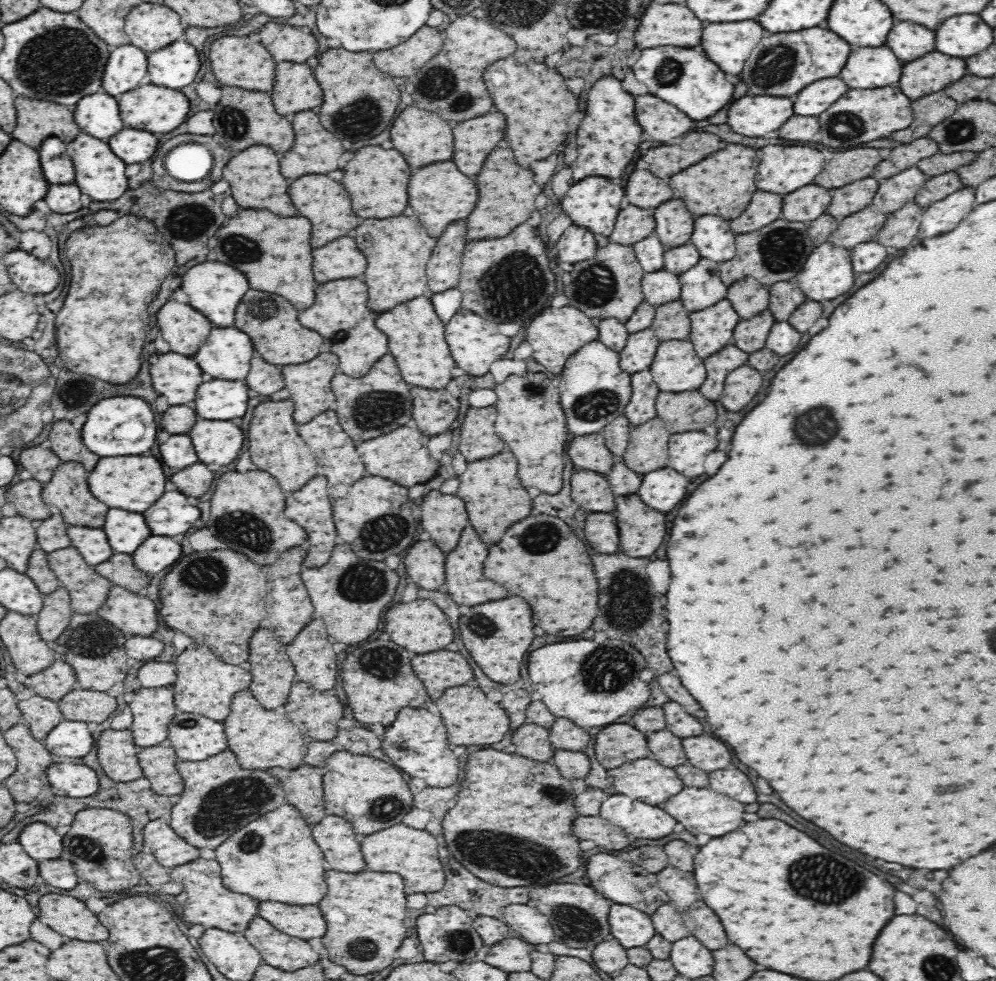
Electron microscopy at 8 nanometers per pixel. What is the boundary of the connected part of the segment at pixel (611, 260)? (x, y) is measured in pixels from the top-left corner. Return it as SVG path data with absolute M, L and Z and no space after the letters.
M608 243L606 247L598 248L591 259L576 263L568 271L572 282L566 284L564 294L568 296L570 306L582 310L590 318L617 318L625 323L636 306L645 301L641 280L646 272L636 259L632 245Z

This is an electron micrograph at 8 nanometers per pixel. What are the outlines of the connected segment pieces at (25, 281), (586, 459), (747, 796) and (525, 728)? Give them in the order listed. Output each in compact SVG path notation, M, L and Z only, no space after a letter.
M12 250L6 254L4 264L12 282L28 294L48 294L56 288L60 274L56 268L24 250Z
M601 431L574 438L568 446L568 454L578 468L596 470L600 474L608 474L612 464L616 462L610 453Z
M714 770L708 773L709 787L726 796L732 796L738 802L752 804L756 802L756 792L748 776L740 770Z
M524 722L512 734L512 744L520 756L548 762L552 760L553 746L549 741L549 729L534 723Z

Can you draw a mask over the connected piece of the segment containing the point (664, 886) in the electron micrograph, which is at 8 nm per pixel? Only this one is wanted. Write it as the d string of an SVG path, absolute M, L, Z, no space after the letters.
M669 865L657 874L657 881L669 901L676 904L681 912L692 904L692 900L700 900L692 872L680 872L678 868Z

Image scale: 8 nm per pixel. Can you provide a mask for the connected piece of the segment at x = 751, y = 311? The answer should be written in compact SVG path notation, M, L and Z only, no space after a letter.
M744 278L744 282L734 282L727 288L728 300L741 320L748 320L766 310L770 293L756 278Z

